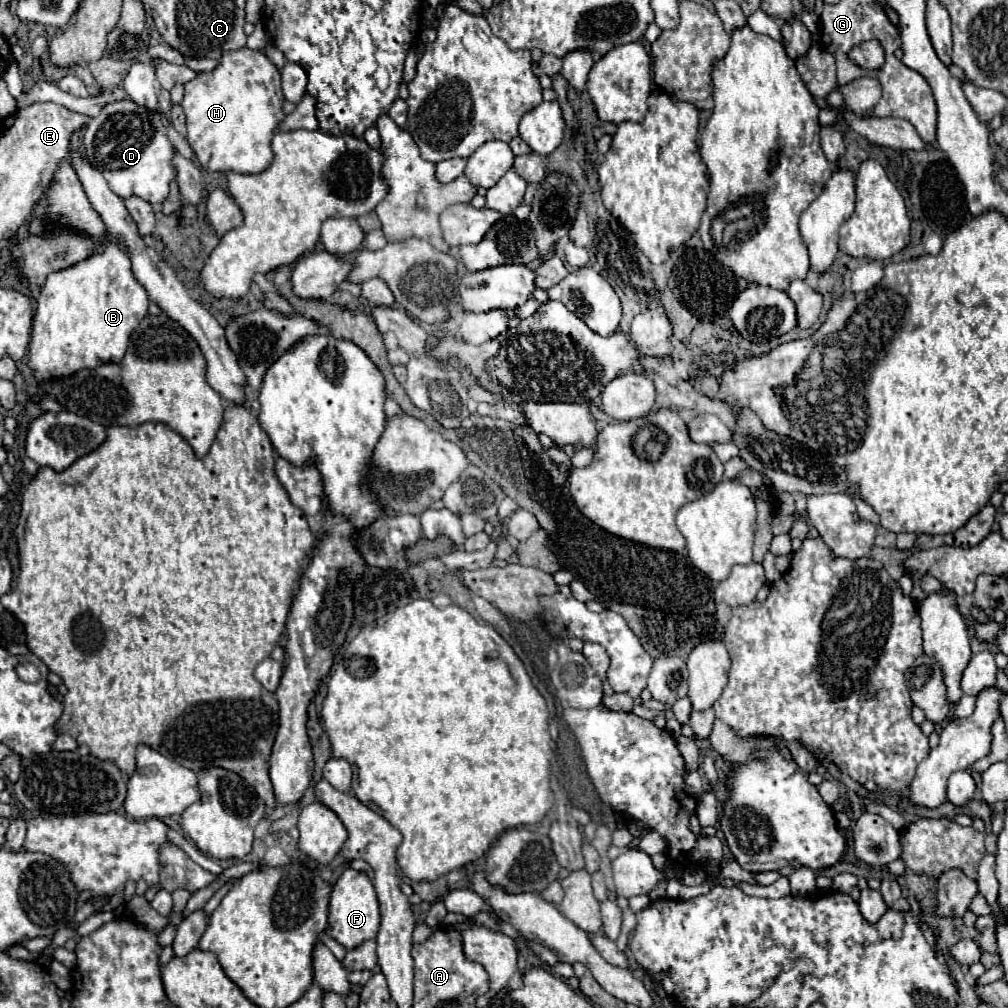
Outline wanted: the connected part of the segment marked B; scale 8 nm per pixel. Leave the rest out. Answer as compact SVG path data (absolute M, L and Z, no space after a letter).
M108 242L86 260L50 274L38 296L30 338L30 368L34 370L36 380L42 382L46 378L68 376L82 368L96 368L104 362L120 362L126 354L132 330L148 314L148 302L144 286L132 274L130 256L118 242Z

